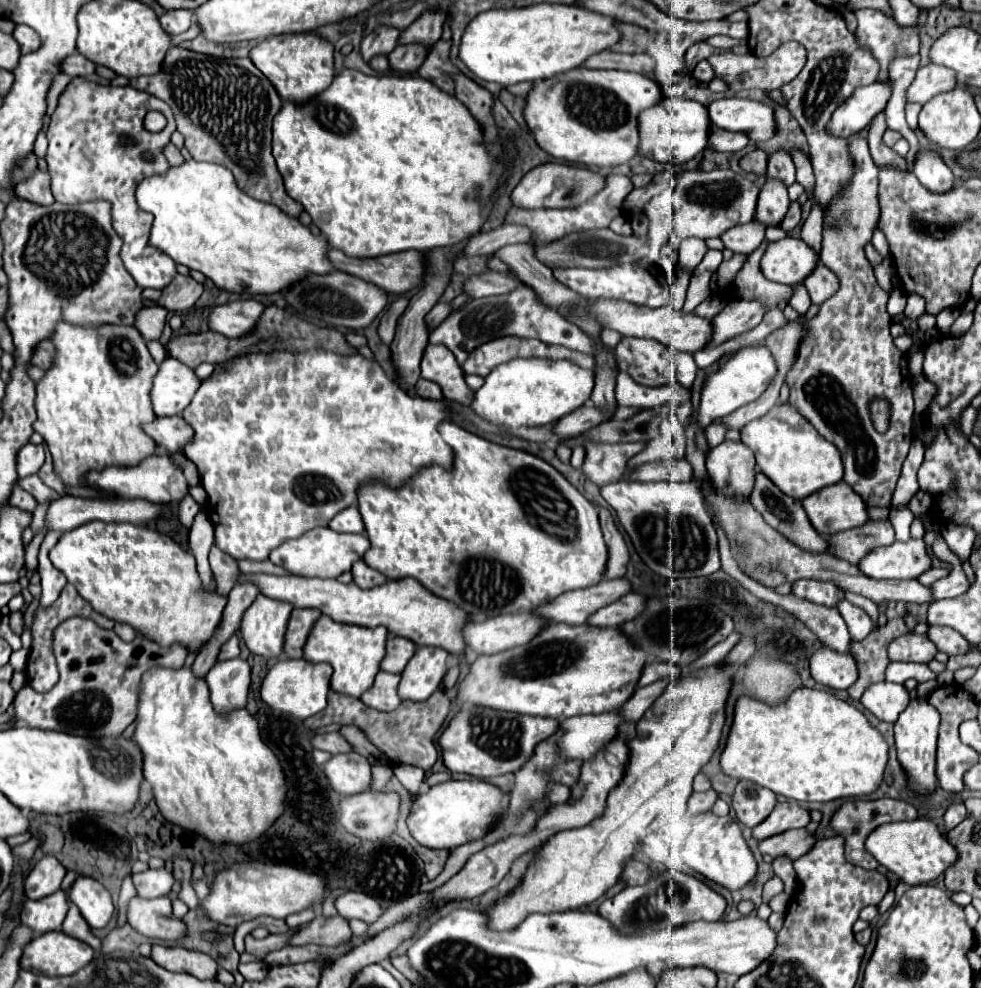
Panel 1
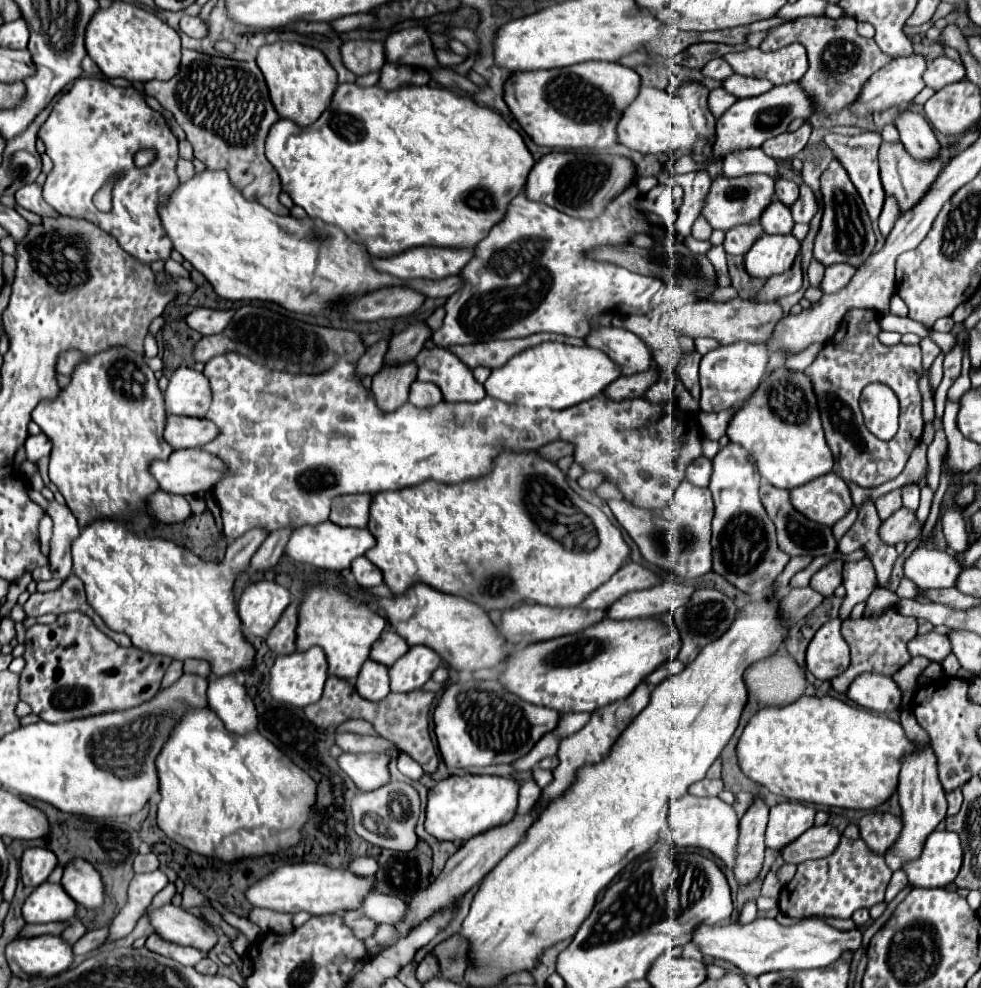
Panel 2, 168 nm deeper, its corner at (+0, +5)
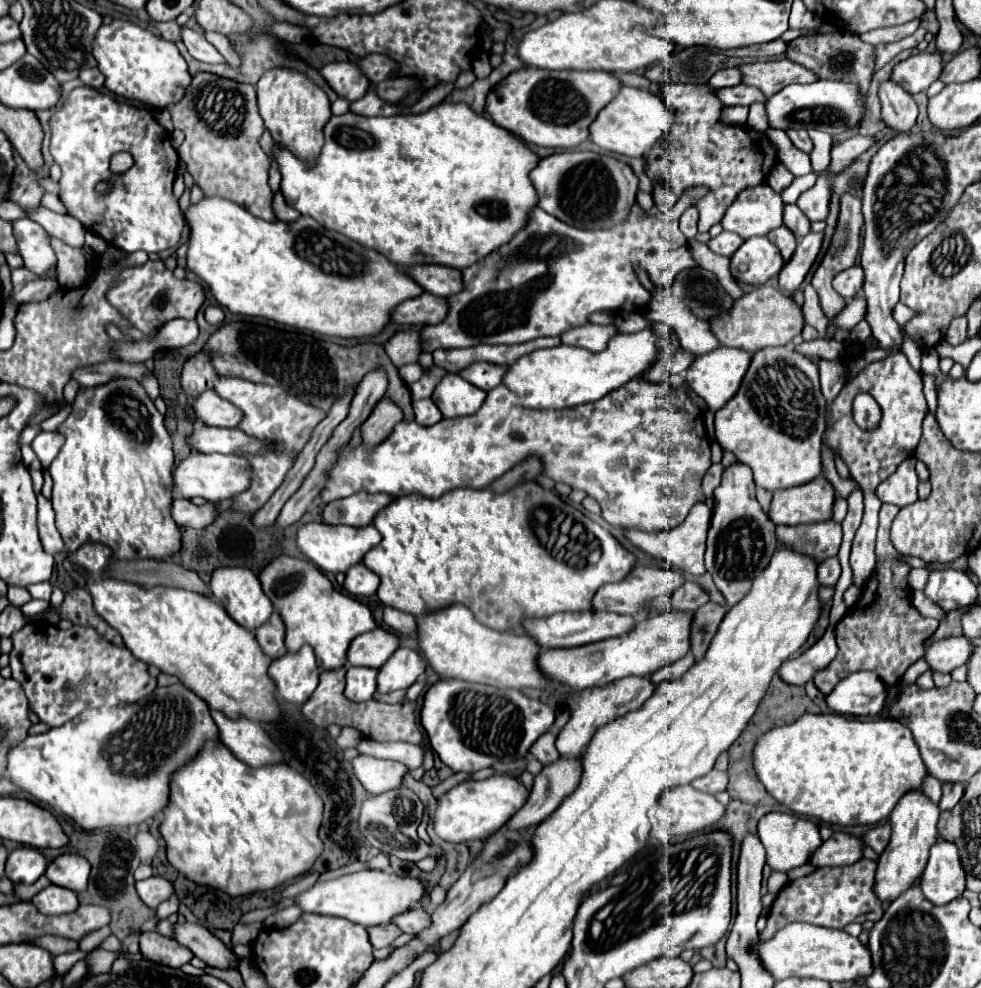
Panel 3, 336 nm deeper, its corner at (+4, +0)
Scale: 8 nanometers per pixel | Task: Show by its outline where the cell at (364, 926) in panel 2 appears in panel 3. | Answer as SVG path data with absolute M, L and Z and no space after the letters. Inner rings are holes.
M381 924L381 926L373 926L367 928L369 932L369 940L373 944L373 948L385 948L391 946L395 938L399 938L403 932L401 928L393 928L393 924Z

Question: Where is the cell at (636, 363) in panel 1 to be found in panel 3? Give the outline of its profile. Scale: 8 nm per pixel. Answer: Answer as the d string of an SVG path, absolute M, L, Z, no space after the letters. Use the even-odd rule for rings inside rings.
M587 322L581 328L569 328L569 332L563 332L561 334L561 342L599 352L599 350L603 350L607 346L607 340L611 336L615 336L615 334L617 334L617 330L615 330L613 324L597 326L597 324Z

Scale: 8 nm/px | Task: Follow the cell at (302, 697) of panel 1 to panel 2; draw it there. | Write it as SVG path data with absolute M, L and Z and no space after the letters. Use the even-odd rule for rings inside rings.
M311 647L309 651L295 651L291 655L279 655L269 671L269 693L275 701L289 703L295 707L307 707L311 703L317 703L323 695L323 685L327 679L327 657L321 647Z

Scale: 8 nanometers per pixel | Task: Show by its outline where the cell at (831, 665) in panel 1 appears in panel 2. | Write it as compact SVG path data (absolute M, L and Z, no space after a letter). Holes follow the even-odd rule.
M841 619L827 621L807 647L807 669L817 677L831 681L849 667L849 645L841 637Z

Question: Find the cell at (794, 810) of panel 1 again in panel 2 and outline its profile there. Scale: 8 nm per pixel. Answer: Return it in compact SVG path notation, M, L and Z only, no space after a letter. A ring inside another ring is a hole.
M783 801L771 807L765 845L773 851L779 851L793 839L797 839L803 831L813 827L815 807L797 803L797 801Z

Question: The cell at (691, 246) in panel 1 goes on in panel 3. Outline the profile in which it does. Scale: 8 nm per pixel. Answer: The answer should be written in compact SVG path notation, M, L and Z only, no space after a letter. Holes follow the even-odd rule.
M668 82L661 86L661 91L667 108L673 112L673 128L671 128L669 136L663 136L663 140L659 140L647 152L645 174L649 176L649 180L653 184L657 180L663 180L669 186L669 190L675 194L675 198L681 198L687 188L705 186L707 194L695 202L695 208L699 210L699 232L707 232L713 224L721 222L721 218L725 216L725 210L729 208L729 204L733 204L733 200L739 196L739 192L743 192L749 186L759 186L759 184L767 182L771 168L779 162L777 148L773 146L773 142L769 140L769 136L765 132L757 132L749 126L733 126L733 124L721 122L721 112L725 108L725 104L717 98L717 88L713 88L711 84Z

